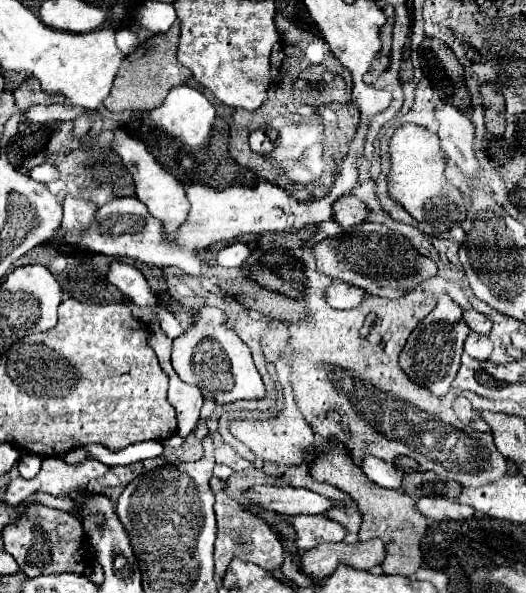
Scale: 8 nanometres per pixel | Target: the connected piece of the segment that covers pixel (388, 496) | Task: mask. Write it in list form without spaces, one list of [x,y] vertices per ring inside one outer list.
[[[333,439],[329,443],[331,443],[329,451],[321,453],[311,463],[309,473],[313,475],[313,479],[331,483],[331,485],[339,487],[341,491],[345,491],[347,495],[351,495],[357,501],[359,509],[363,511],[363,523],[361,523],[361,531],[359,531],[359,541],[367,541],[367,539],[379,537],[389,547],[389,555],[385,557],[383,571],[411,577],[421,565],[421,547],[419,547],[421,537],[419,535],[427,533],[427,517],[423,513],[419,513],[419,509],[415,507],[415,499],[411,495],[407,495],[403,491],[377,487],[351,461],[347,449],[341,443],[333,443]]]

